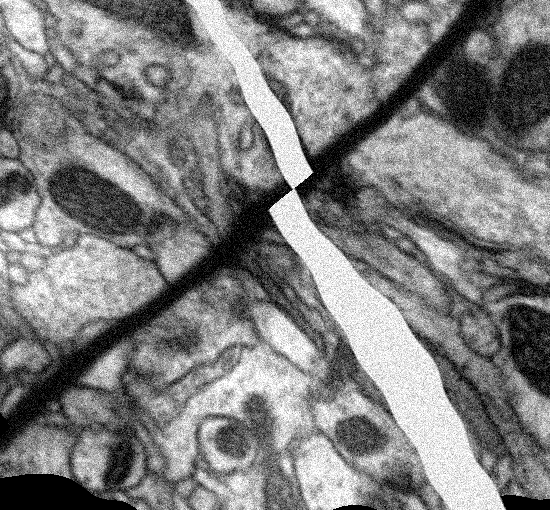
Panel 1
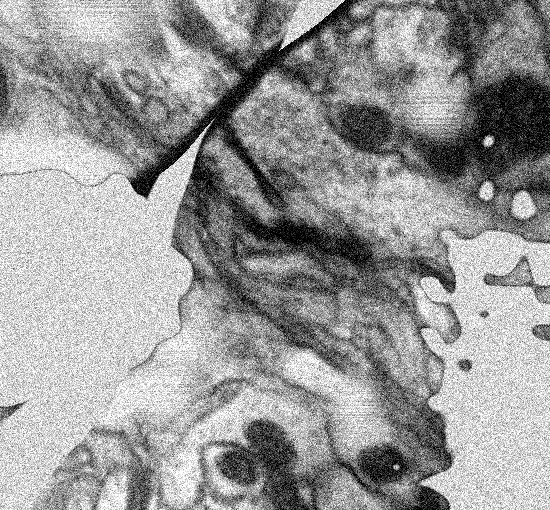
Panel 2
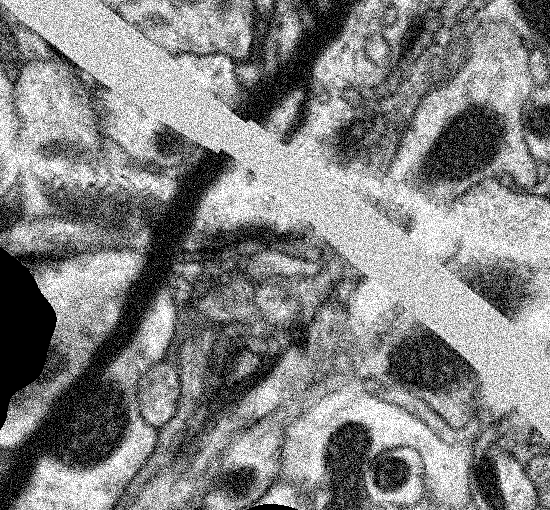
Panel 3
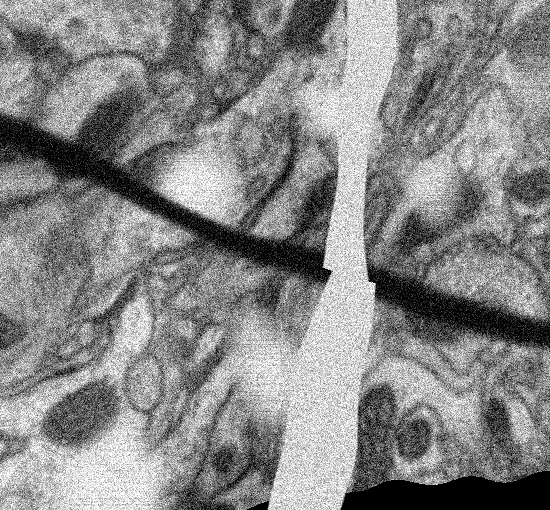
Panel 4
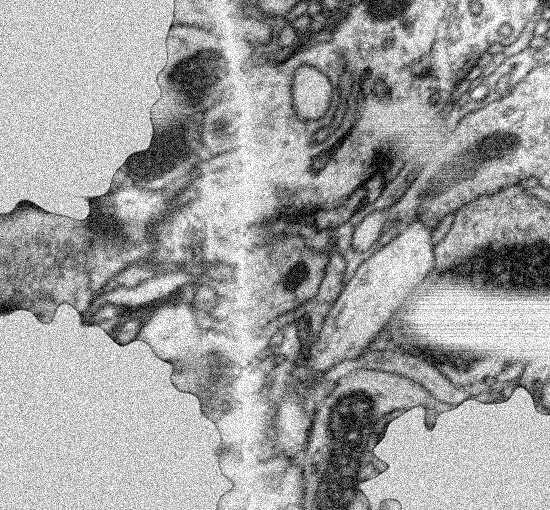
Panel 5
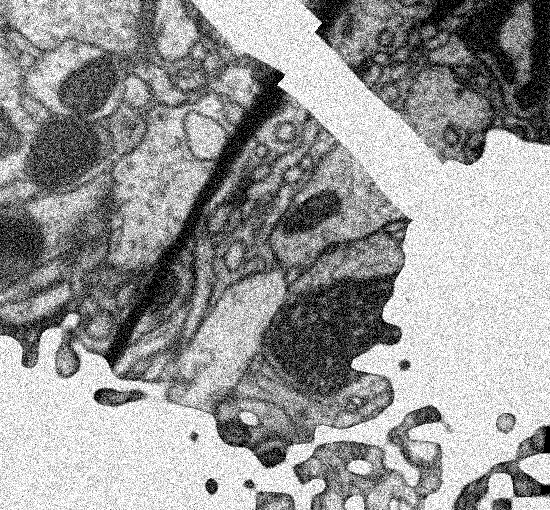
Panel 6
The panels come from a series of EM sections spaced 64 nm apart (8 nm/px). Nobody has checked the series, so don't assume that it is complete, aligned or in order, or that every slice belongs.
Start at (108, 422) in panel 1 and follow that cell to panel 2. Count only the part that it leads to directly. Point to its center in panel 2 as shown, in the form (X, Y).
(107, 453)

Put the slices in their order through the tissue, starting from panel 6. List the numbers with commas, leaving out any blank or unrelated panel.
6, 5, 4, 3, 2, 1

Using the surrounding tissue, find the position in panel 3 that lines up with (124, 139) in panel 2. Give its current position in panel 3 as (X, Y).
(420, 72)

